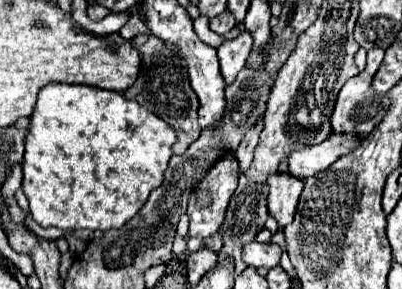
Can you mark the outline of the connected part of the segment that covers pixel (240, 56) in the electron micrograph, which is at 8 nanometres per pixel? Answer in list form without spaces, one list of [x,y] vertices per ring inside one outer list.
[[[240,32],[238,38],[230,42],[222,42],[218,46],[218,62],[220,62],[220,70],[226,86],[234,82],[238,72],[244,68],[250,48],[252,48],[252,36],[248,32]]]

